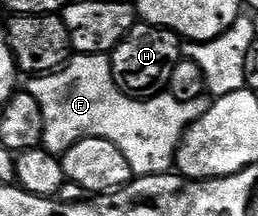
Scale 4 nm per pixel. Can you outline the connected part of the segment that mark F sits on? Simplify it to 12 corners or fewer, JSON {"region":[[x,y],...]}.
{"region":[[107,54],[28,79],[41,146],[111,140],[134,175],[168,174],[213,98],[119,89]]}

